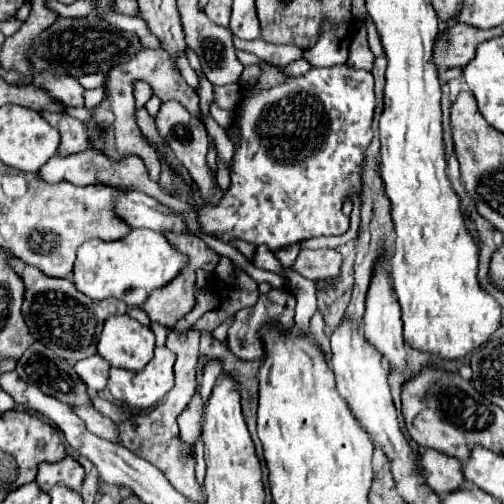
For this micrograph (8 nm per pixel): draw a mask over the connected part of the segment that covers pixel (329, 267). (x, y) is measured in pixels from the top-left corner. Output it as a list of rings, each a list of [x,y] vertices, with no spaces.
[[[303,248],[297,262],[293,264],[293,268],[301,276],[315,281],[337,276],[341,264],[343,264],[343,256],[337,250],[331,250],[331,248],[319,248],[319,250]]]

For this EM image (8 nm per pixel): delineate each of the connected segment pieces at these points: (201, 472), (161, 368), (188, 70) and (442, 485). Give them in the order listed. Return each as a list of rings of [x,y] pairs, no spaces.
[[[198,440],[195,446],[195,472],[197,472],[197,482],[199,482],[199,486],[203,488],[206,463],[204,458],[204,446],[201,440]]]
[[[155,348],[153,360],[141,372],[129,372],[111,368],[109,390],[115,400],[135,410],[149,410],[161,402],[161,398],[173,386],[175,354],[167,348]]]
[[[185,54],[179,58],[179,68],[181,68],[181,72],[183,72],[183,78],[189,82],[189,86],[191,86],[191,88],[197,88],[197,74],[195,74],[195,70],[189,66]]]
[[[425,450],[421,454],[421,466],[423,466],[425,482],[429,482],[429,486],[437,494],[449,494],[453,490],[459,490],[465,482],[463,464],[447,454]]]

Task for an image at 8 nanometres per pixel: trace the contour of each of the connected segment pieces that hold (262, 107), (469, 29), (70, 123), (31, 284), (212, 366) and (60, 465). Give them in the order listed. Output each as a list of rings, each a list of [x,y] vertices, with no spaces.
[[[351,66],[311,68],[305,76],[289,78],[289,82],[273,90],[245,94],[239,120],[241,146],[233,154],[231,186],[219,206],[197,206],[199,228],[227,244],[245,240],[249,244],[267,244],[271,252],[313,236],[345,234],[349,230],[349,218],[341,212],[341,204],[345,196],[361,190],[359,172],[373,138],[373,108],[373,74]]]
[[[463,22],[451,24],[445,32],[441,32],[437,44],[435,44],[435,64],[439,68],[453,68],[453,66],[465,66],[475,58],[477,46],[485,40],[491,40],[495,36],[501,36],[503,28],[489,28],[481,30]]]
[[[43,112],[41,114],[47,122],[51,122],[59,134],[61,134],[61,146],[59,146],[59,154],[77,154],[89,148],[91,140],[87,134],[87,126],[83,122],[79,122],[77,118],[71,118],[67,114],[51,114],[51,112]]]
[[[13,258],[11,266],[19,272],[19,276],[23,276],[27,286],[25,302],[23,302],[23,318],[29,326],[29,332],[35,336],[35,340],[51,348],[59,358],[79,362],[83,358],[97,354],[97,342],[99,342],[99,334],[103,330],[105,318],[127,312],[125,302],[119,302],[113,298],[107,298],[101,302],[91,300],[89,296],[79,292],[69,278],[51,278],[51,276],[39,274],[35,266],[27,266],[25,262],[19,262],[19,258]]]
[[[215,359],[210,364],[205,367],[202,378],[202,385],[201,385],[201,397],[203,400],[204,405],[206,404],[209,396],[211,395],[213,386],[219,376],[222,373],[222,362],[219,359]]]
[[[65,456],[51,464],[43,462],[39,466],[39,474],[35,482],[41,486],[43,492],[49,492],[55,484],[63,484],[71,490],[79,490],[83,478],[85,478],[83,466],[73,456]]]

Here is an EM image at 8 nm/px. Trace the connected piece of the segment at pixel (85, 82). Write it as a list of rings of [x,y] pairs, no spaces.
[[[97,72],[95,74],[85,74],[83,78],[79,78],[81,86],[85,90],[91,90],[91,88],[103,88],[103,84],[107,82],[107,74],[102,72]]]

